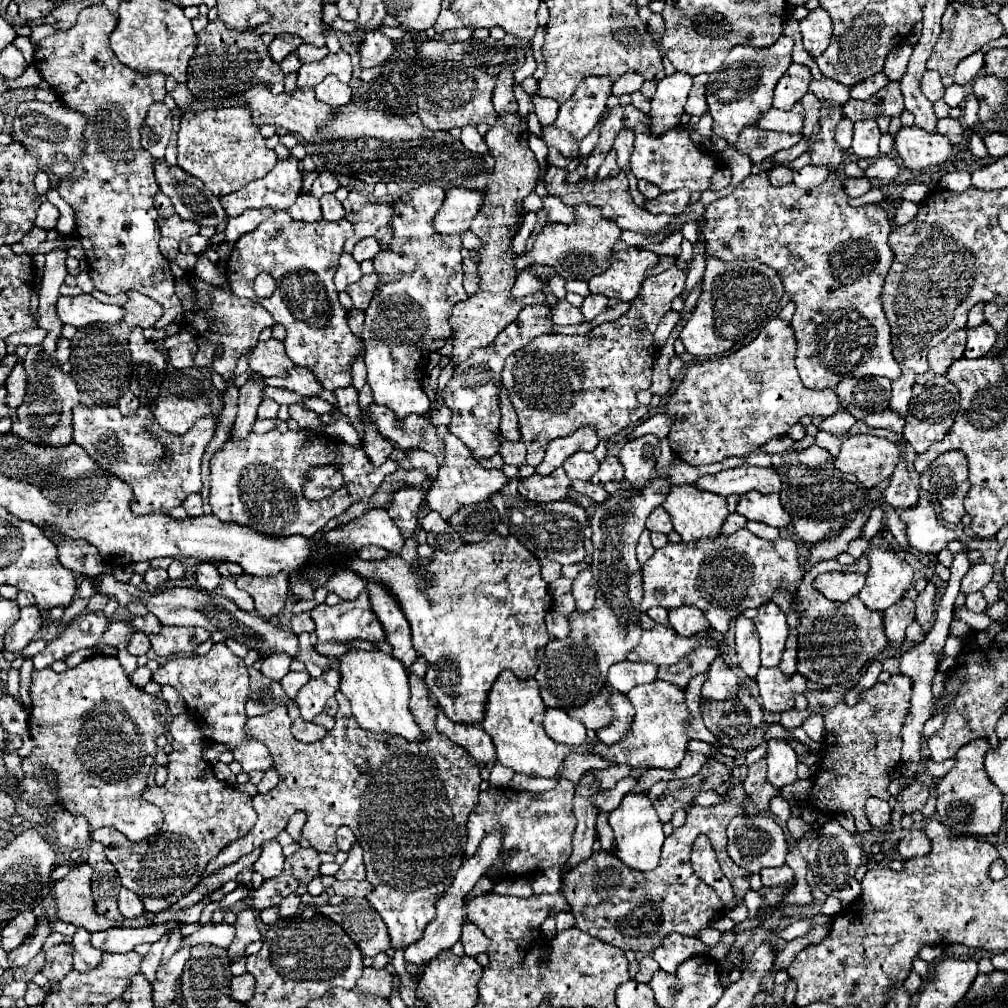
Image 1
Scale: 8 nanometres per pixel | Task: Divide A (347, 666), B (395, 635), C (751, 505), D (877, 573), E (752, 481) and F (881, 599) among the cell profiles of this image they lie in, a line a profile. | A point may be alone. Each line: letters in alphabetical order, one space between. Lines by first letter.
A
B
C
D F
E

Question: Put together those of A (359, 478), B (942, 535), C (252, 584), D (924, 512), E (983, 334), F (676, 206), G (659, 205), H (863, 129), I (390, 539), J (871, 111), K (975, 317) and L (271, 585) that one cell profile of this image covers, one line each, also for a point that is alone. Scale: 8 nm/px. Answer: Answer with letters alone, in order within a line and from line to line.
A
B D
C L
E
F G
H
I
J
K

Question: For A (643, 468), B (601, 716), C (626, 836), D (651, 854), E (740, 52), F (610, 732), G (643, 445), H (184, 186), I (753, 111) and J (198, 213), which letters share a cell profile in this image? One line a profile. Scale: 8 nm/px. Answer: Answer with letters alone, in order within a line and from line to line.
A G
B
C D
E I
F
H J

